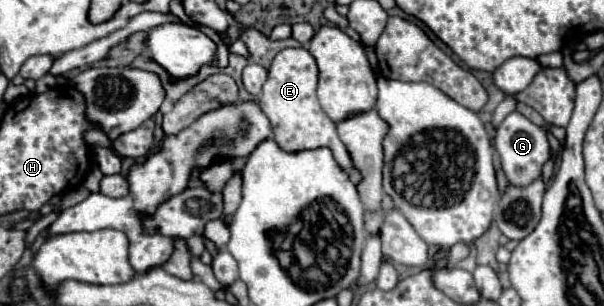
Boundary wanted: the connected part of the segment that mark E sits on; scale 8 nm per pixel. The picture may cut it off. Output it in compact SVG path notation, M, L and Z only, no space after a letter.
M306 47L284 49L276 55L276 59L272 61L272 67L268 69L268 79L258 97L258 105L264 111L264 115L270 119L272 137L280 145L280 149L296 151L296 149L330 147L338 165L350 175L350 179L354 183L358 183L360 175L352 167L350 155L336 133L336 125L318 103L316 85L318 85L318 69L316 69L316 61L308 53L308 49Z

